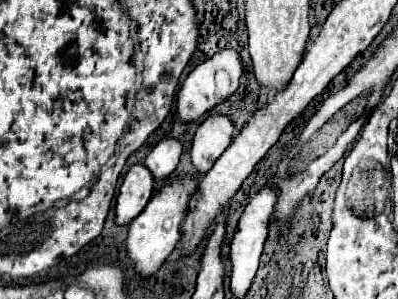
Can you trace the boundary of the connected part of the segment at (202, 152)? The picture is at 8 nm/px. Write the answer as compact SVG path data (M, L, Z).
M211 113L195 131L191 159L199 173L207 173L221 153L229 147L233 135L233 123L227 115Z

